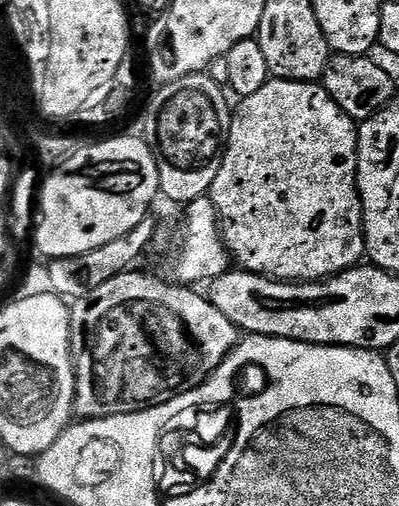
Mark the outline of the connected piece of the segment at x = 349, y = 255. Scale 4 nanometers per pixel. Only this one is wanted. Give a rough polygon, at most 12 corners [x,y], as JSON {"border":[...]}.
{"border":[[319,82],[238,101],[209,193],[240,269],[364,259],[359,130]]}

